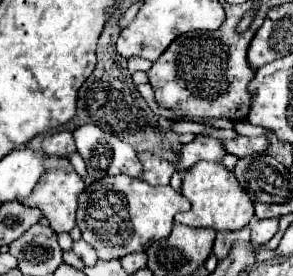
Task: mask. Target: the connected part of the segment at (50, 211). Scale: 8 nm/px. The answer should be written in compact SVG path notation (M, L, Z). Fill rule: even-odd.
M58 155L46 157L46 171L42 173L42 179L34 187L34 191L28 197L22 197L20 203L26 207L36 207L44 213L54 233L70 231L76 225L76 209L78 209L78 195L84 191L82 177L74 171L68 159L62 159Z

